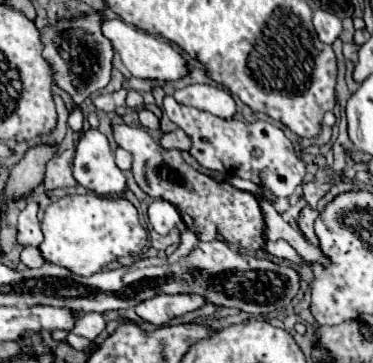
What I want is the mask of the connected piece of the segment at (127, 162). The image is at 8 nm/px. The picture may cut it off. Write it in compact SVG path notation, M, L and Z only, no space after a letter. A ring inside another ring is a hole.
M120 147L114 151L114 155L116 155L116 165L118 165L118 169L128 171L128 169L130 169L130 165L132 165L132 155L130 155L128 151L120 149Z

